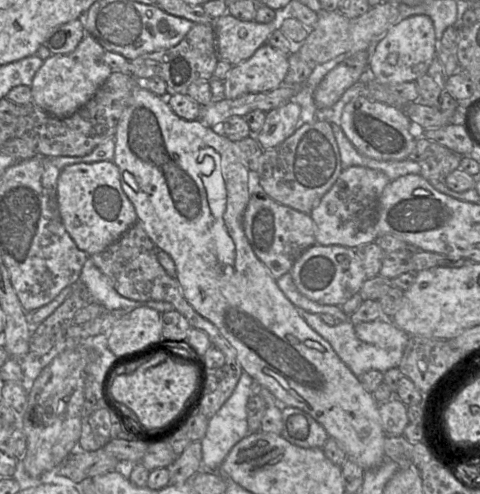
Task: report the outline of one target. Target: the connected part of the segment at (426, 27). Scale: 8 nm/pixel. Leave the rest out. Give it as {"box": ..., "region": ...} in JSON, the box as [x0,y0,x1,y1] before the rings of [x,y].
{"box":[369,15,436,85],"region":[[[414,15],[397,22],[381,36],[369,60],[369,67],[376,80],[385,85],[415,82],[427,72],[436,53],[433,21],[426,15]]]}

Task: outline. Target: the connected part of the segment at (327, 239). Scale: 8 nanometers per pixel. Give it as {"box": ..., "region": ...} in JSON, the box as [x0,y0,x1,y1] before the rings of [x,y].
{"box":[310,166,390,249],"region":[[[363,166],[344,169],[334,185],[310,213],[316,224],[316,244],[341,245],[354,249],[375,242],[378,238],[376,222],[379,199],[390,181],[379,170]]]}

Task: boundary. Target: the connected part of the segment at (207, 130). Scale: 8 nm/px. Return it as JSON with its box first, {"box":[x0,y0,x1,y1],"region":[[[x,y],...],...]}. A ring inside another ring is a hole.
{"box":[113,87,386,470],"region":[[[136,87],[129,99],[129,104],[124,109],[117,124],[115,139],[115,151],[113,162],[118,166],[121,177],[122,189],[131,203],[134,205],[138,222],[153,243],[162,251],[168,253],[176,265],[177,280],[185,299],[202,317],[212,322],[220,334],[235,348],[237,360],[243,369],[256,383],[268,389],[283,405],[299,408],[311,415],[321,424],[330,438],[335,439],[344,449],[349,460],[353,461],[364,470],[376,468],[381,465],[386,457],[384,442],[386,433],[383,429],[379,414],[379,404],[373,393],[368,392],[347,365],[340,359],[330,343],[313,330],[301,316],[296,307],[279,288],[276,280],[269,273],[266,266],[256,256],[243,228],[243,215],[251,198],[249,188],[249,168],[247,167],[244,155],[237,144],[219,130],[203,125],[199,120],[188,121],[177,116],[169,107],[168,103],[161,97],[150,92],[145,87]],[[130,172],[138,185],[138,191],[125,182],[122,173]]]}

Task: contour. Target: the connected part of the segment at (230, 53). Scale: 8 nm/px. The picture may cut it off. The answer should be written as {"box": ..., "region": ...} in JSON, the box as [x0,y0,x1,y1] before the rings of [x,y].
{"box":[213,13,281,65],"region":[[[281,13],[270,23],[240,21],[230,14],[214,19],[213,29],[216,37],[218,61],[224,60],[237,65],[249,59],[256,50],[267,43],[275,30],[280,30]]]}

